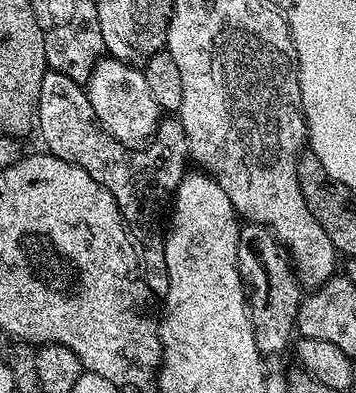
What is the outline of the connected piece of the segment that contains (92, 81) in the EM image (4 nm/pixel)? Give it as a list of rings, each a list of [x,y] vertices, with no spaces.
[[[104,56],[87,79],[85,89],[97,120],[118,142],[135,148],[154,135],[161,121],[161,111],[157,100],[153,98],[153,92],[149,92],[149,84],[145,82],[142,69],[132,63]]]

